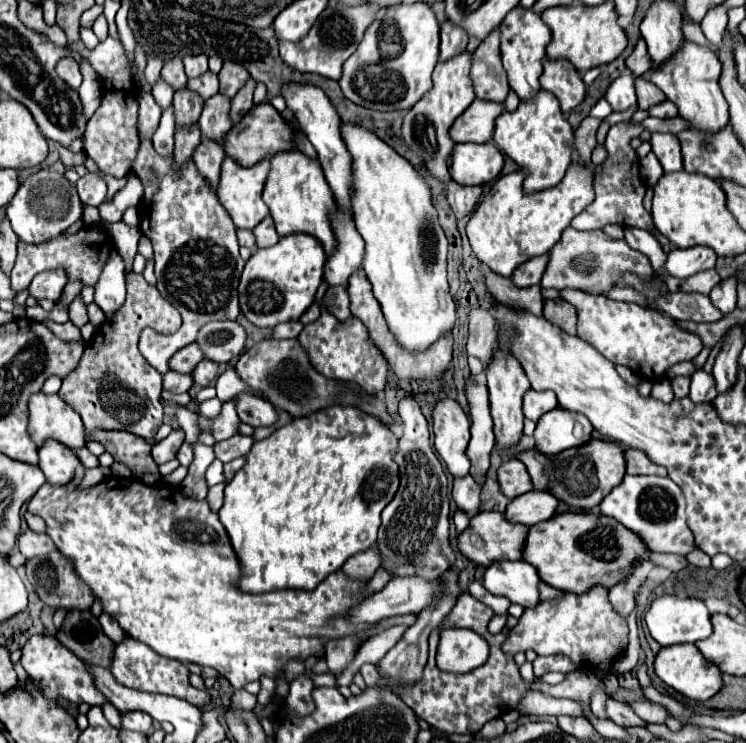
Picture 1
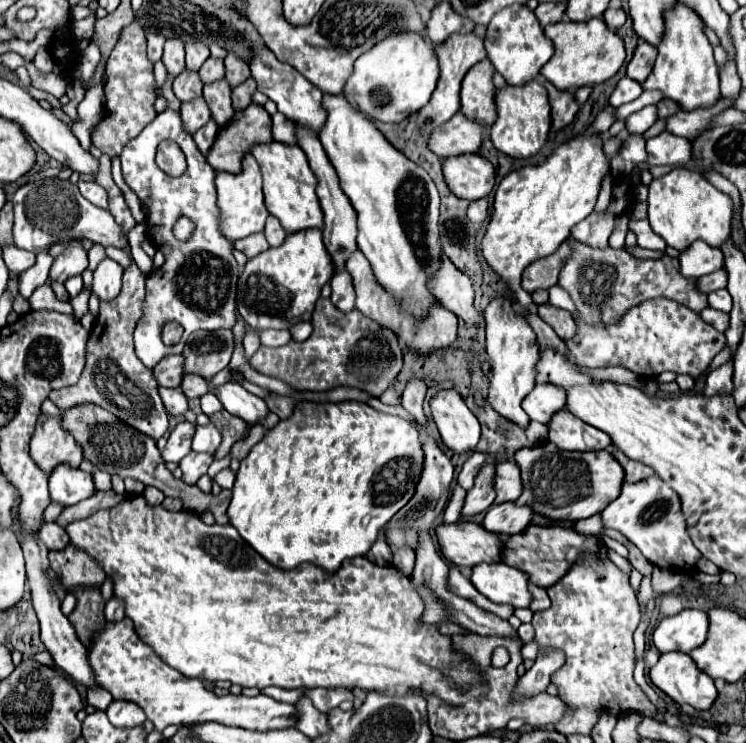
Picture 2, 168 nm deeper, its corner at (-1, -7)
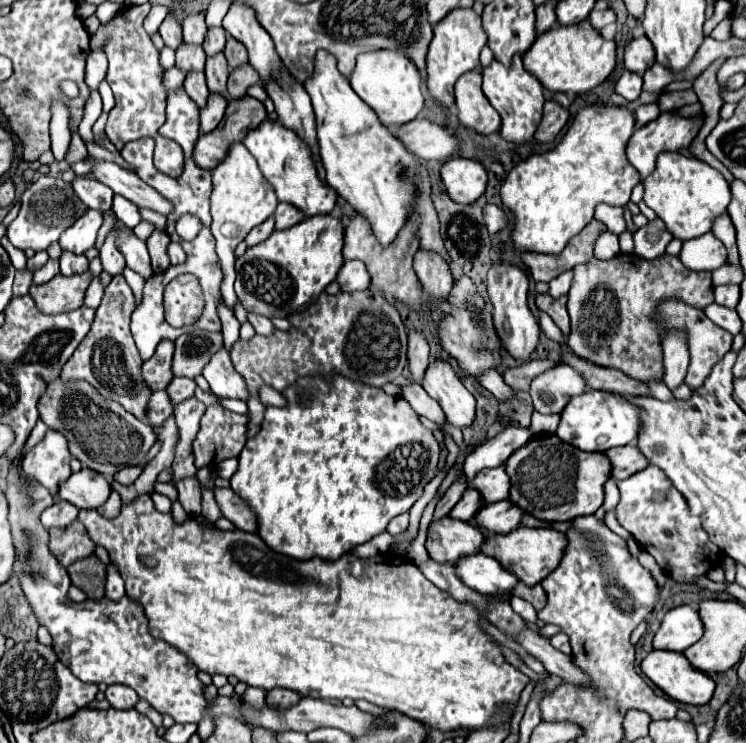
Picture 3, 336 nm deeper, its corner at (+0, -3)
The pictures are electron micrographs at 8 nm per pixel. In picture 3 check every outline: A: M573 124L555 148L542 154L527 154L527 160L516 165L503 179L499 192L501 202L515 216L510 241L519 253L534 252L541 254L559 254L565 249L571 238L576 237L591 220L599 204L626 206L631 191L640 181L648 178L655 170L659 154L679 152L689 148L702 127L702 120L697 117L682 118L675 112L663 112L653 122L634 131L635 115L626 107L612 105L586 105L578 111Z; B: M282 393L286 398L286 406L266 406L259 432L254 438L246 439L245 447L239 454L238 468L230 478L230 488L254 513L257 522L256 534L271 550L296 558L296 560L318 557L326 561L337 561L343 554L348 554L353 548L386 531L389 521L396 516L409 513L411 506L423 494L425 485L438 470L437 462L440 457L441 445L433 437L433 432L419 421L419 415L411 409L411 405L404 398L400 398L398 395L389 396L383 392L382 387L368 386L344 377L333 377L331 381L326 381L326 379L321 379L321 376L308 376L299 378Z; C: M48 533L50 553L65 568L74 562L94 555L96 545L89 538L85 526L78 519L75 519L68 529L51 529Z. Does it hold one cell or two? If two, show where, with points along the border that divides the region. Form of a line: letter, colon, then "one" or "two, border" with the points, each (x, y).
A: two, border (634, 131), (625, 146), (625, 157), (636, 171), (640, 180)
B: one
C: one

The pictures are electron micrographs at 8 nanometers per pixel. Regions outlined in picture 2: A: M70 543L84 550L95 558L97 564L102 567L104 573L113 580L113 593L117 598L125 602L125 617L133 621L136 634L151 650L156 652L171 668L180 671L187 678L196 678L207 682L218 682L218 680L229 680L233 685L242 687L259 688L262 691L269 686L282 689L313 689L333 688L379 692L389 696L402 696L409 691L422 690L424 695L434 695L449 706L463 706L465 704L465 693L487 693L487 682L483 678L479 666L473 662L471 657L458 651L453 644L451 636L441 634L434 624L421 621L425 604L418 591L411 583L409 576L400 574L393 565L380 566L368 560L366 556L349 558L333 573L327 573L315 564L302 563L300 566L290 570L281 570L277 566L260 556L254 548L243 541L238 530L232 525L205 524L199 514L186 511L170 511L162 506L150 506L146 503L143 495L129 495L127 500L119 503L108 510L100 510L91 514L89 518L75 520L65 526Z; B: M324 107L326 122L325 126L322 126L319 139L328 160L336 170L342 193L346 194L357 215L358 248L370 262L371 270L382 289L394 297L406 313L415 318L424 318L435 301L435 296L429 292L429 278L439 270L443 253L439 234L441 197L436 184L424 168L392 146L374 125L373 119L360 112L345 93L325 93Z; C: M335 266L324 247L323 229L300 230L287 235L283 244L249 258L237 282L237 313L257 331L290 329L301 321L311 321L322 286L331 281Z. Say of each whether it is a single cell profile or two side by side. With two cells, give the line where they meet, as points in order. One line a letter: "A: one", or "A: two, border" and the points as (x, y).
A: one
B: one
C: one

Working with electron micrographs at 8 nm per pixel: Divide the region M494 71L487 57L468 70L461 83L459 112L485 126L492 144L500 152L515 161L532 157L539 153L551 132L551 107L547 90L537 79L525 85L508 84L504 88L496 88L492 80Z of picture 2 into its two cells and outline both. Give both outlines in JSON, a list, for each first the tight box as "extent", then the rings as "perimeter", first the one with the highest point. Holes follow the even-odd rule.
[{"extent":[460,60,496,129],"perimeter":[[[485,60],[475,64],[464,75],[460,89],[460,113],[486,129],[496,122],[495,91],[492,62]]]},{"extent":[487,80,551,160],"perimeter":[[[539,80],[526,82],[525,85],[512,86],[495,91],[496,122],[487,133],[492,144],[511,156],[513,160],[527,159],[539,153],[551,132],[551,107],[546,88],[542,87]]]}]

